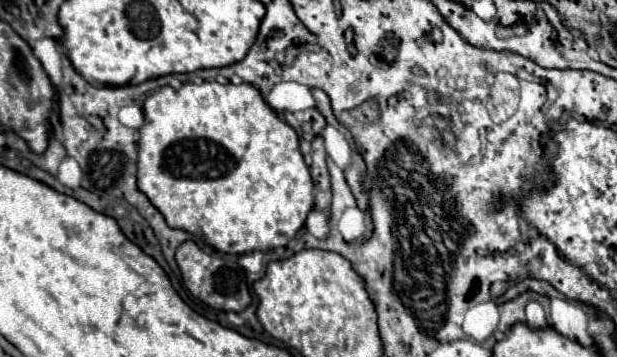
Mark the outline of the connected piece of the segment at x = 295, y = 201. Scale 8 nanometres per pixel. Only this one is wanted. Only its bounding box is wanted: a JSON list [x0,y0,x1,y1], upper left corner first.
[138,81,314,255]

